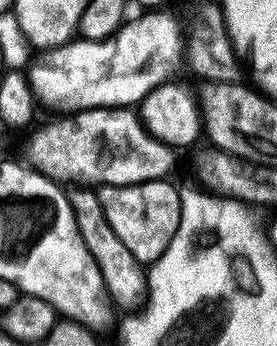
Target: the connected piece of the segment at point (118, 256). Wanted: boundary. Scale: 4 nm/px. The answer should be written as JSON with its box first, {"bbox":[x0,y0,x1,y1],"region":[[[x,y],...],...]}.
{"bbox":[69,185,148,312],"region":[[[78,185],[69,192],[69,196],[72,213],[80,229],[80,237],[84,237],[84,245],[88,245],[88,253],[92,253],[100,269],[100,277],[104,277],[104,285],[110,295],[110,302],[115,308],[122,310],[123,307],[123,312],[137,312],[146,302],[148,275],[143,264],[138,263],[136,257],[132,257],[132,253],[128,253],[124,241],[120,241],[120,237],[116,237],[115,231],[112,230],[112,225],[108,225],[108,217],[100,205],[97,190]]]}

